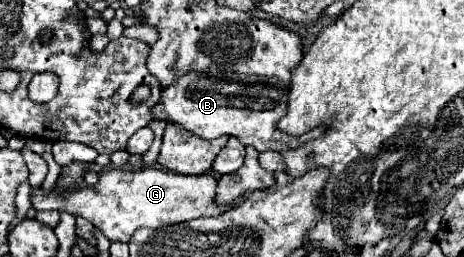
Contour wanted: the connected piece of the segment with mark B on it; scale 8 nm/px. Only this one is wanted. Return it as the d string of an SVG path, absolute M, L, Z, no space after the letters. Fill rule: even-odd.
M186 74L178 78L172 86L162 90L160 100L150 108L150 112L154 120L166 120L178 124L180 128L204 140L214 140L218 136L236 136L244 146L252 146L258 152L264 150L278 152L296 148L300 142L314 140L324 132L324 128L316 128L296 138L276 130L276 122L286 114L286 106L288 106L288 96L282 90L268 90L266 86L262 90L262 86L248 86L242 82L232 82L210 74L206 76Z

